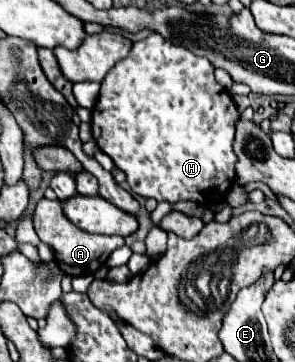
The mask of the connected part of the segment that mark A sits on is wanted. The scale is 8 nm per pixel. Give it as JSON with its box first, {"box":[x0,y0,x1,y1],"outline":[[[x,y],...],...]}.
{"box":[33,199,125,275],"outline":[[[41,199],[35,207],[33,213],[33,225],[35,225],[35,233],[39,235],[39,239],[47,245],[51,245],[51,249],[55,251],[55,261],[59,263],[61,271],[65,275],[93,275],[99,267],[103,267],[109,259],[109,255],[119,249],[121,245],[125,245],[123,237],[105,237],[105,235],[91,235],[81,231],[77,225],[73,225],[63,209],[61,209],[61,201],[59,199]]]}

